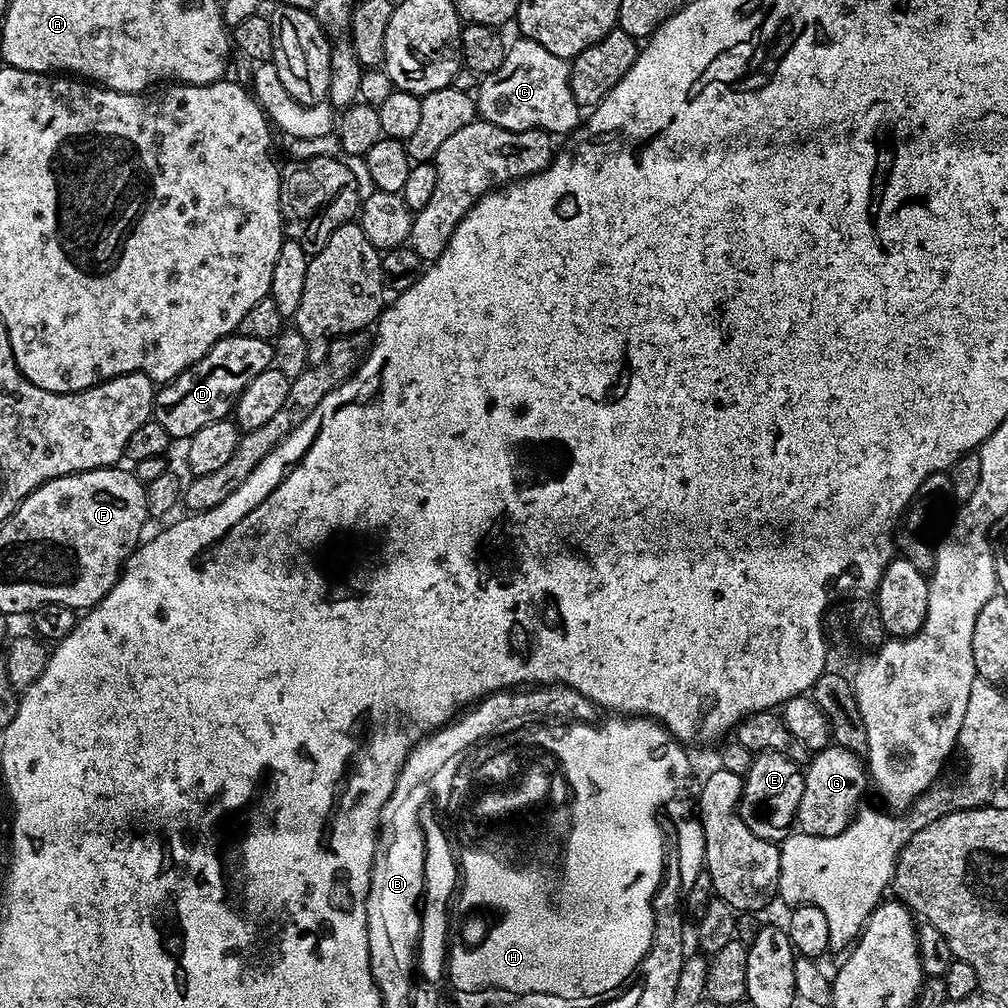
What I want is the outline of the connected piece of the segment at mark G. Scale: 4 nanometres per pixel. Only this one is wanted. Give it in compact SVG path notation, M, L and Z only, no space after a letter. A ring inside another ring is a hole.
M829 746L817 751L807 761L803 773L804 789L802 802L798 802L795 827L811 836L838 834L852 821L861 807L860 799L863 798L864 791L870 788L870 777L861 757L845 748Z

